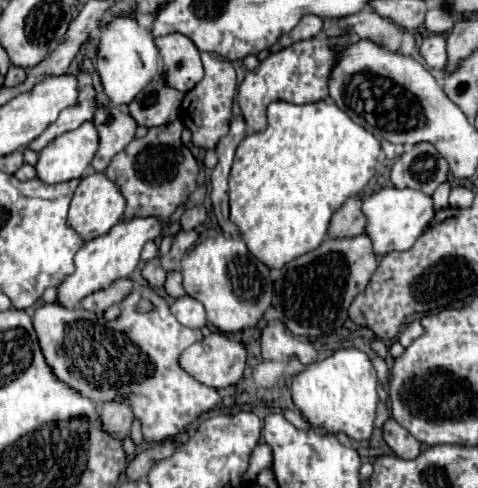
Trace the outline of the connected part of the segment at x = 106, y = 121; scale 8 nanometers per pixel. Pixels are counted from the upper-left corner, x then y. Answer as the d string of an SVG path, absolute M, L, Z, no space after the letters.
M112 104L100 106L100 110L96 110L94 114L92 124L96 126L100 138L100 148L92 160L92 168L96 172L102 172L110 164L110 160L130 144L138 124L128 112Z

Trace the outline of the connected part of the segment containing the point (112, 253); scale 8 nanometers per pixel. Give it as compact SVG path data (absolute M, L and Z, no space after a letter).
M146 216L146 218L132 218L118 222L108 234L98 236L80 248L76 254L76 272L64 280L64 284L58 286L58 302L66 308L76 308L80 300L100 288L110 286L118 278L128 278L134 268L138 266L140 252L146 242L156 240L162 234L162 228L168 224L168 220L160 220L158 216Z

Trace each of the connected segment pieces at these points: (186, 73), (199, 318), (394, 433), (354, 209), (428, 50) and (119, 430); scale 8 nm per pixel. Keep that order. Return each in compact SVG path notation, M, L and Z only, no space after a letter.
M168 34L156 38L156 46L162 54L164 72L168 72L168 84L180 92L192 90L204 76L200 50L184 34Z
M184 296L184 298L178 298L176 302L172 302L170 312L186 328L202 328L202 326L206 326L204 306L198 300L190 298L190 296Z
M392 418L384 424L384 440L394 450L396 456L406 460L414 460L422 452L422 444Z
M360 194L350 196L344 202L340 212L336 212L336 216L332 216L330 236L356 236L356 234L364 232L366 216L362 212L362 202L364 202L364 198Z
M432 34L428 36L422 46L420 46L420 54L426 60L426 64L434 70L444 70L448 64L448 54L446 54L446 38Z
M110 400L110 402L98 402L96 408L100 408L104 428L108 428L108 432L112 432L112 436L120 436L120 440L124 440L124 436L130 434L134 412L128 404Z

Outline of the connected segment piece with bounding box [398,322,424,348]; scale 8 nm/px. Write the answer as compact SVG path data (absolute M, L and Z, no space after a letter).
M412 322L412 324L408 324L406 328L404 328L404 332L400 334L400 344L404 346L404 348L408 348L418 336L422 336L424 334L424 328L422 328L422 324L420 322Z

